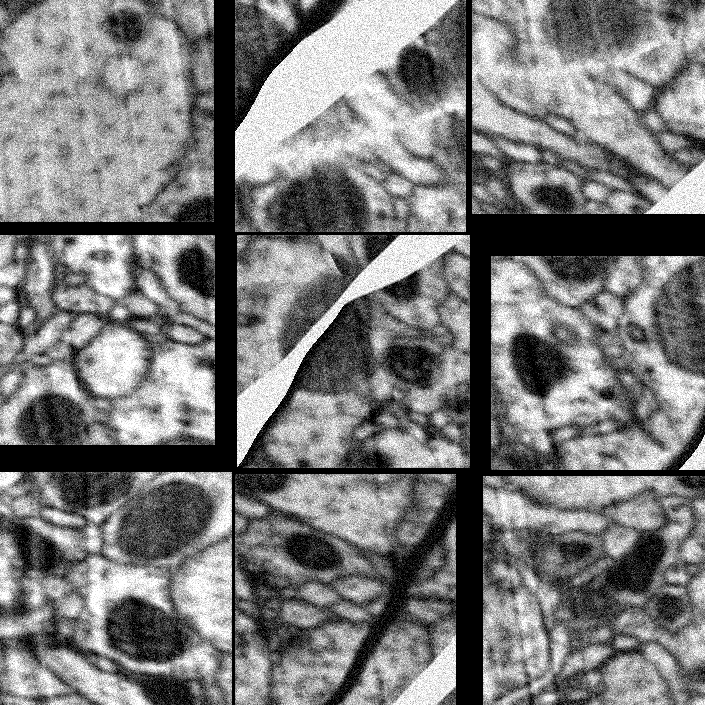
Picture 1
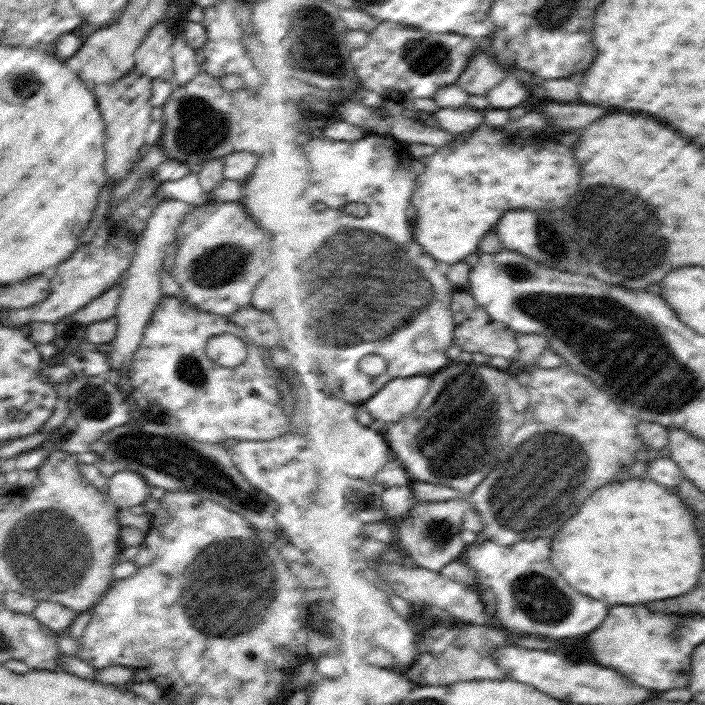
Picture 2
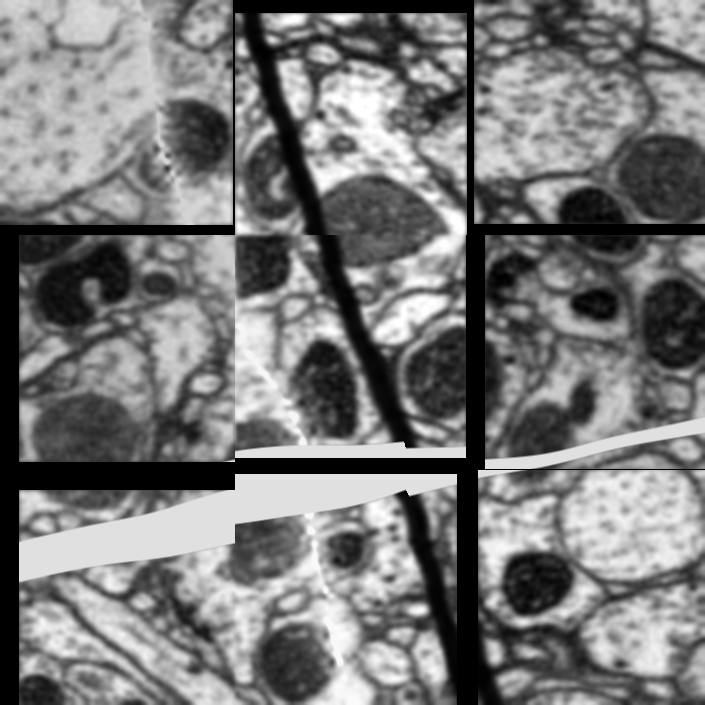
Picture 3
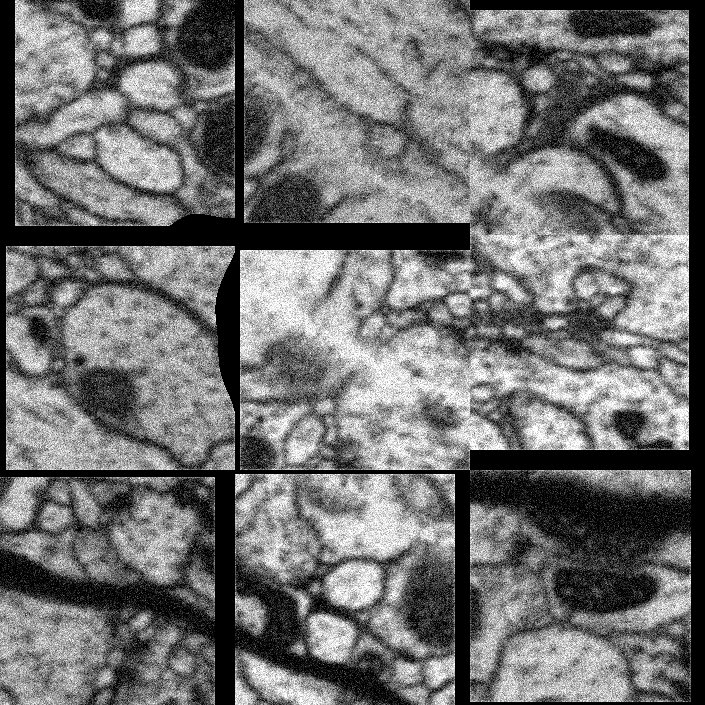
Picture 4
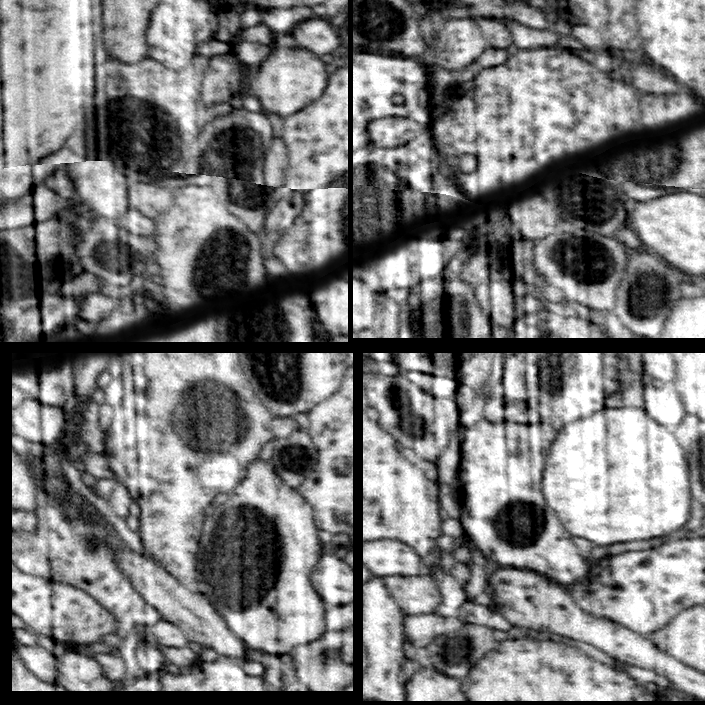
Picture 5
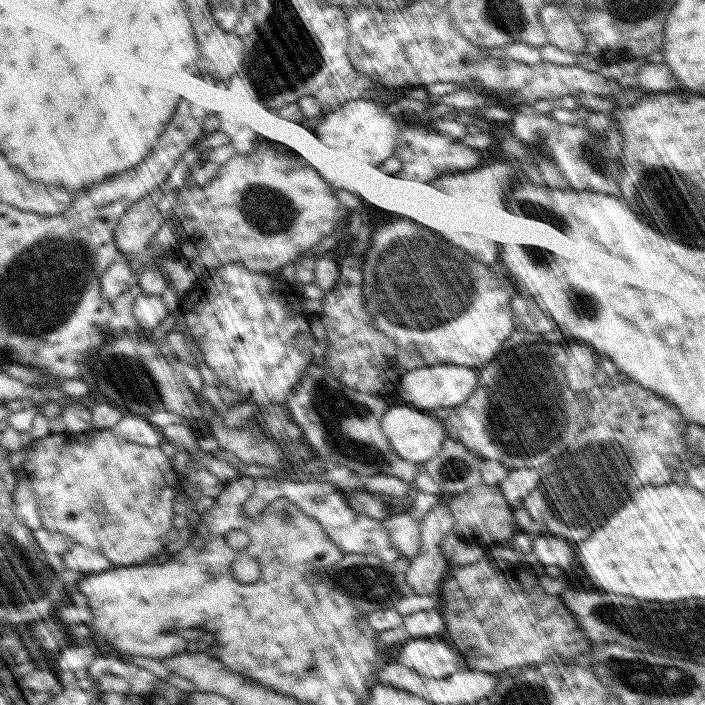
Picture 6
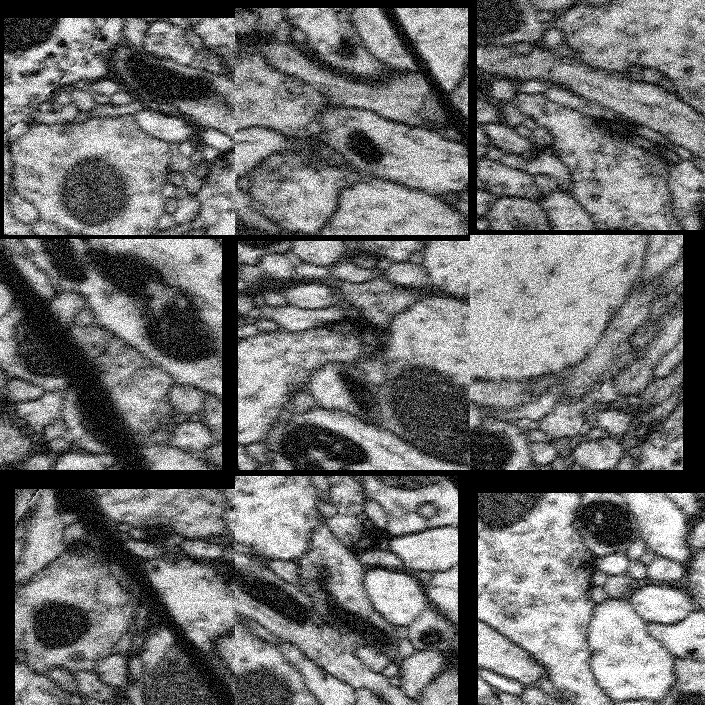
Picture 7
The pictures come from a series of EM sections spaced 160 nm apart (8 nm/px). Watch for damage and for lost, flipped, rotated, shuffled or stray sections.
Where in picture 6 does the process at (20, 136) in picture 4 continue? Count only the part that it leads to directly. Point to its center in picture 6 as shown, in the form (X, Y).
(465, 686)

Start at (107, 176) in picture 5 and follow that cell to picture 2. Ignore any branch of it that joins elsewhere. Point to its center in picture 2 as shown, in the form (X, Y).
(22, 295)

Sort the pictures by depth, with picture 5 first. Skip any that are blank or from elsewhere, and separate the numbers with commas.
5, 3, 1, 2, 7, 6, 4

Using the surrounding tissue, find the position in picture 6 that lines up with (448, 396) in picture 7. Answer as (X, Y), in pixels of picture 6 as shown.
(697, 190)

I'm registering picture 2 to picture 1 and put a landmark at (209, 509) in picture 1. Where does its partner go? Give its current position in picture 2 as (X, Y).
(576, 459)

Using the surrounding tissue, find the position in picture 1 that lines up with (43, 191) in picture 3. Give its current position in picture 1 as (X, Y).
(586, 510)

